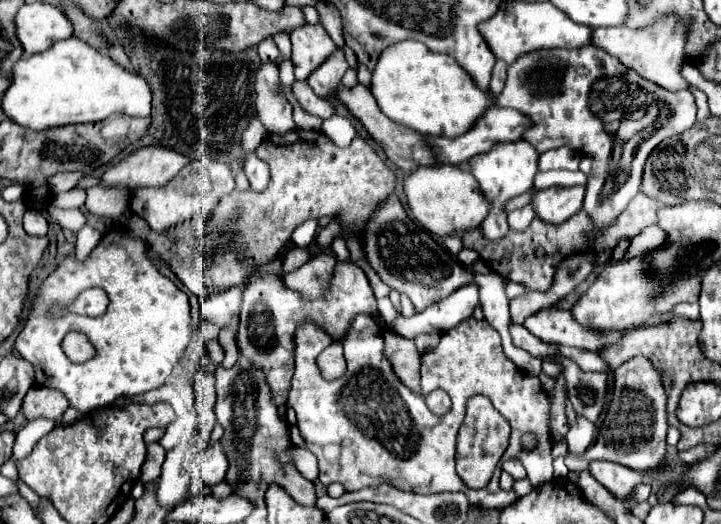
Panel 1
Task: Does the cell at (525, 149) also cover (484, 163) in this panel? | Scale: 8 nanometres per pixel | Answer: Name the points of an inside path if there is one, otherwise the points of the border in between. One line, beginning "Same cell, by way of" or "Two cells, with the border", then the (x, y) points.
Same cell, by way of (507, 172), (492, 169)

